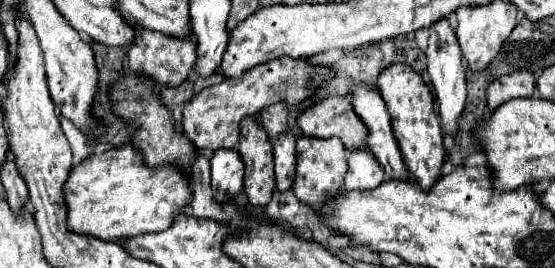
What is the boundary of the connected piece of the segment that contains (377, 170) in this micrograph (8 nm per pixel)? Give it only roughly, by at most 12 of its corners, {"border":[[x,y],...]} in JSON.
{"border":[[363,149],[351,151],[343,191],[369,191],[385,171]]}

